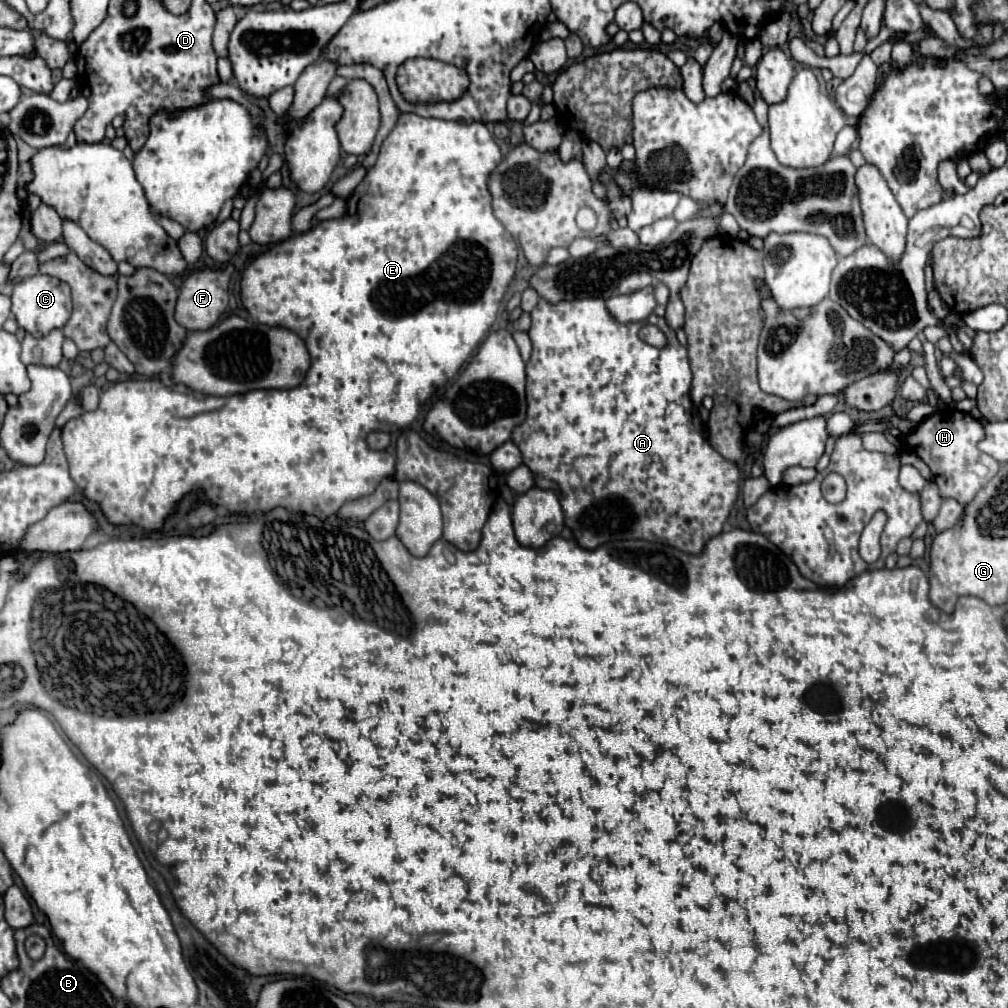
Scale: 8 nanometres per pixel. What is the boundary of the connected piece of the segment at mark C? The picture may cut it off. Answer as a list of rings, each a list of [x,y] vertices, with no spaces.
[[[34,275],[22,279],[12,289],[12,313],[18,325],[32,335],[48,335],[52,329],[60,329],[72,315],[70,287],[50,275]]]

